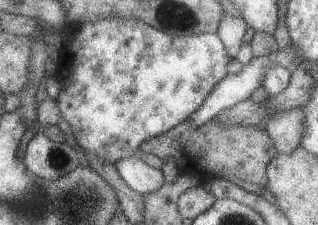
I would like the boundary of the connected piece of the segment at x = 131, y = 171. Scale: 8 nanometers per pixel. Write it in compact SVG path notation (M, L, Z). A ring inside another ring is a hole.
M138 155L122 159L115 164L115 167L120 171L124 181L141 195L154 193L167 184L164 171L151 167Z

